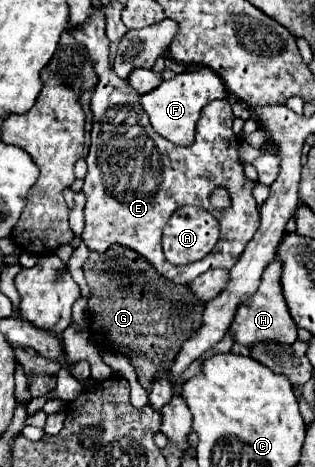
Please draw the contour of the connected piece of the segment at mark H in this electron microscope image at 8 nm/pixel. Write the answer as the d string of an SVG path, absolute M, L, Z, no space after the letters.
M277 260L273 264L269 264L267 272L263 272L257 292L249 300L239 304L235 318L229 326L229 334L237 344L247 346L247 348L253 348L261 342L279 342L279 344L289 346L297 340L297 326L295 326L291 314L287 312L287 304L285 304L281 288L279 288L279 262Z

